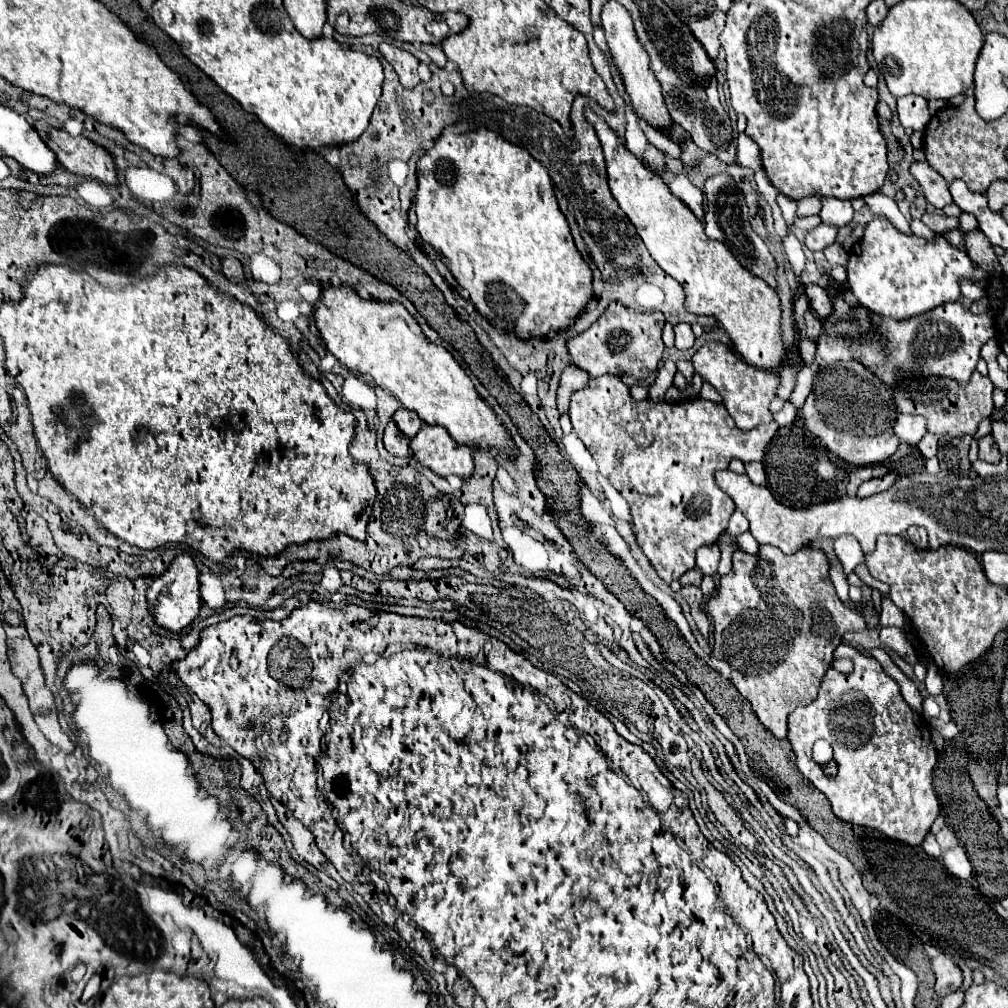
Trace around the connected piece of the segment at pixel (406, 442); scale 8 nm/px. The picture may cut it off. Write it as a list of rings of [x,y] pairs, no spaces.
[[[390,421],[384,429],[384,447],[388,453],[396,455],[396,457],[410,457],[410,439],[406,435],[402,435],[402,431],[396,427],[394,421]]]

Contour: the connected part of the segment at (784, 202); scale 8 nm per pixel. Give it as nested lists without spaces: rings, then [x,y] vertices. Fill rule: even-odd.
[[[778,193],[776,195],[776,203],[782,209],[782,217],[786,219],[786,223],[792,225],[794,223],[794,215],[796,215],[796,201],[788,199],[784,193]]]

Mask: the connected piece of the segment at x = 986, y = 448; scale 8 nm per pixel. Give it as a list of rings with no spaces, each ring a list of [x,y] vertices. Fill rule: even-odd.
[[[986,435],[978,441],[978,459],[986,461],[986,463],[1000,463],[1000,451],[994,447],[994,441],[992,441],[992,435]]]

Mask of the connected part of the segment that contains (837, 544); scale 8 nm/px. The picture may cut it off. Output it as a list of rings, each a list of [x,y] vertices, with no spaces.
[[[842,535],[842,537],[834,539],[834,551],[846,573],[852,573],[852,569],[864,561],[860,543],[856,543],[856,539],[852,535]]]

